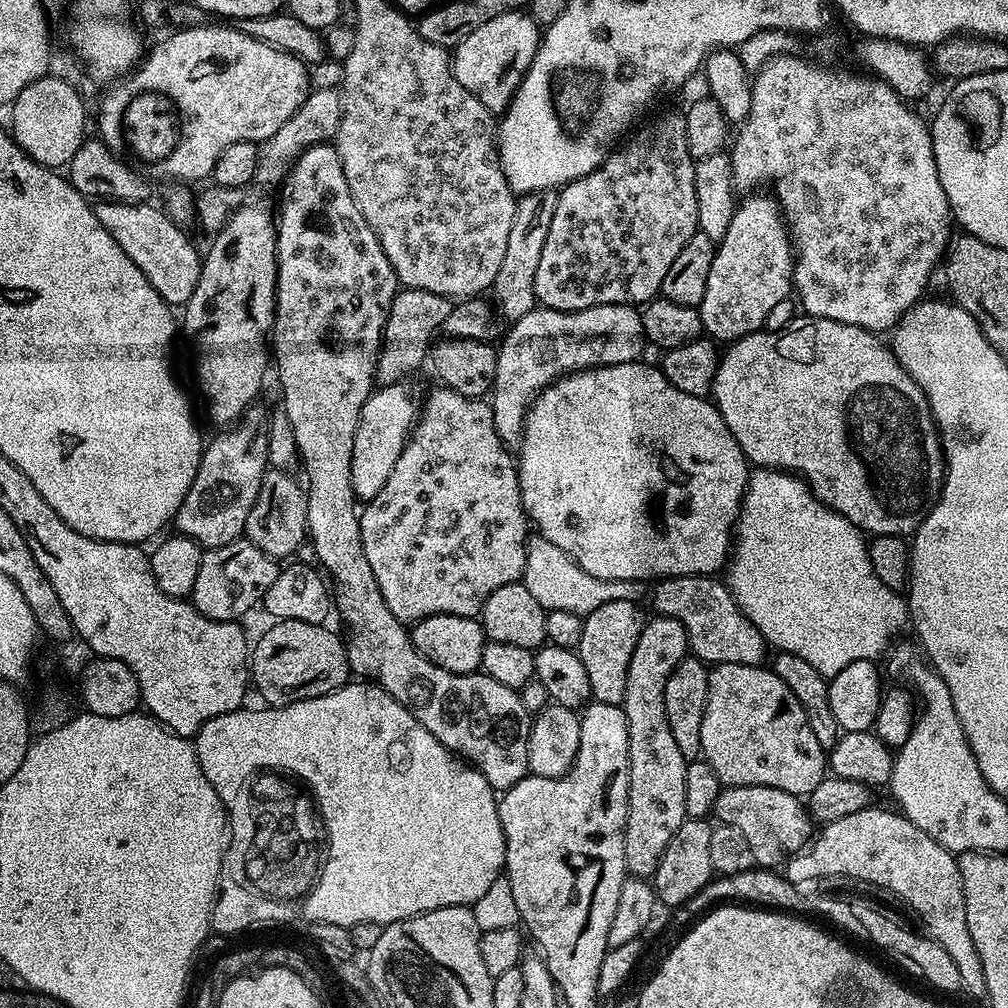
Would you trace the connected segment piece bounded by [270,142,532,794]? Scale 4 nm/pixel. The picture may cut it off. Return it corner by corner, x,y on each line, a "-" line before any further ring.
331,143
316,144
311,148
306,148
296,157
294,163
285,177
280,194
280,216
275,217
276,221
276,318
270,329
270,344
274,349
274,372
280,375
280,392
284,395
284,404
282,410
286,418
290,418
290,426
294,426
294,438
300,451
299,459
302,461
302,468
308,471
308,480
306,479
306,491
308,493
308,536
310,543
317,552
317,561
319,567
326,573
330,581
330,592
334,597
334,608
338,613
340,611
340,620
344,623
344,628
348,631
346,635
346,647
348,649
348,666
357,677
363,678
368,682
375,682
381,688
386,690
399,704
406,706
442,746
446,746
450,751
455,752
461,760
469,763
476,768
490,782
490,786
502,794
510,786
514,786
524,776
529,775
528,771
528,735
532,725
530,713
526,706
522,706
522,698
517,689
510,686
502,686
502,682
494,682
494,678
484,675
483,671
477,670
467,672
466,674
454,674
450,670
442,670
442,666
434,666
418,650
412,647
412,637
409,629
394,614
390,614
390,606
386,606
386,598
382,598
382,590
378,590
378,578
374,578
374,570
370,570
370,562
366,558
366,550
362,546
362,534
360,533
360,513
358,501
352,483
350,482
350,458
354,454
354,434
358,430
358,422
362,414
362,406
368,401
369,396
374,391
376,378
376,359
380,356
382,341
384,339
384,327
386,318
390,314
390,306
394,302
398,291
398,281
374,230
362,218
362,210
354,202
350,194
350,186
346,186
346,174
342,174
342,162
338,158
335,147

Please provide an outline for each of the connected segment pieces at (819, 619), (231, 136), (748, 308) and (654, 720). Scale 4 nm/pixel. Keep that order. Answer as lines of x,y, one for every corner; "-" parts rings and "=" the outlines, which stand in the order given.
756,468
749,475
744,499
740,501
734,543
726,564
726,585
768,646
798,654
818,674
831,678
838,670
846,670
850,662
879,661
879,656
884,651
885,655
897,639
895,636
910,624
907,599
897,589
887,588
878,574
874,574
868,546
865,533
833,508
826,507
799,475
774,468
=
205,22
197,26
184,26
173,36
165,38
161,44
151,45
150,51
141,59
140,63
132,69
131,72
111,81
107,85
108,88
104,92
104,97
100,100
100,133
99,139
109,146
115,145
116,128
120,128
124,124
124,128
128,131
128,144
132,147
132,152
144,164
149,164
154,171
166,179
172,180
168,182
188,182
184,180
208,180
211,177
214,166
218,162
218,154
222,154
222,150
226,150
226,146
230,146
234,142
242,142
250,140
253,142
261,142
274,135
287,119
294,115
295,111
302,106
304,99
310,93
310,85
308,86
309,65
303,64
298,58
294,58
294,54
286,54
282,50
278,50
274,46
270,46
266,42
262,42
258,38
250,38
250,34
246,34
239,26
227,28
224,22
=
764,194
745,195
744,200
737,203
730,226
726,226
726,234
716,245
710,278
706,278
700,317
705,333
716,342
741,340
743,336
761,331
768,323
770,310
774,310
778,302
789,299
794,288
794,249
784,213
775,195
760,195
=
653,615
645,623
630,658
623,709
628,719
628,817
624,827
624,867
633,876
655,877
658,862
686,819
686,770
689,761
674,743
666,722
664,687
670,674
689,655
687,632
672,617

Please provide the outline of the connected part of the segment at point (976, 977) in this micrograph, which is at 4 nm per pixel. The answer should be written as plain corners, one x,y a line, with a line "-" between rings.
876,807
863,808
854,814
846,814
846,818
838,818
823,825
806,850
795,853
787,861
788,880
804,886
807,885
807,880
820,880
823,876
849,876
852,880
869,880
872,884
889,888
920,915
921,922
928,927
925,928
927,935
937,940
946,954
950,954
950,959
954,961
954,966
958,966
958,975
962,978
961,989
972,996
983,997
986,974
982,974
982,958
978,958
978,950
974,950
974,938
970,938
970,926
966,926
966,902
957,857
934,842
930,834
918,830
918,826
914,826
914,822
910,822
899,811
887,812
884,808

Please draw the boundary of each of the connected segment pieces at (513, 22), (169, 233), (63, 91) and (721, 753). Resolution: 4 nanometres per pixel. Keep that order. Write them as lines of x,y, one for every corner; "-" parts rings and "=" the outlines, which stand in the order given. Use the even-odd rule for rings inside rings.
524,10
498,14
462,38
451,53
452,73
494,114
503,113
524,78
542,39
541,25
=
100,202
95,205
96,217
106,230
110,230
110,238
126,250
126,258
146,274
150,286
158,290
160,297
170,306
183,306
190,294
194,294
194,286
198,286
202,256
188,241
185,229
170,219
163,207
155,208
153,204
=
47,74
26,86
10,105
10,135
16,145
34,162
53,170
68,166
86,141
84,134
84,100
68,80
=
717,664
709,671
700,750
714,774
718,774
721,785
734,788
761,784
807,798
826,775
826,750
818,738
814,738
810,722
806,722
806,710
802,710
798,698
790,694
790,686
768,666

